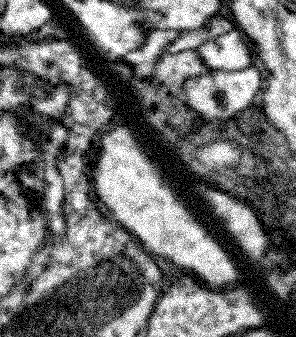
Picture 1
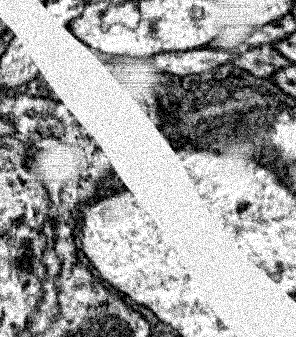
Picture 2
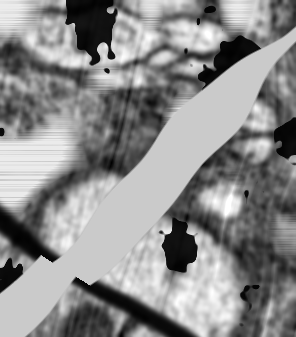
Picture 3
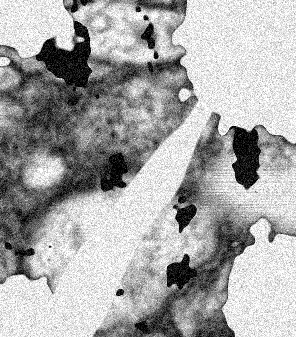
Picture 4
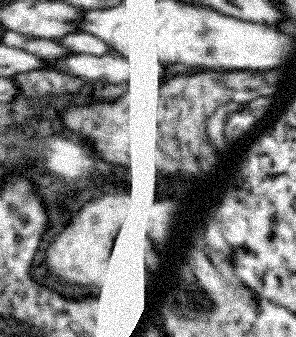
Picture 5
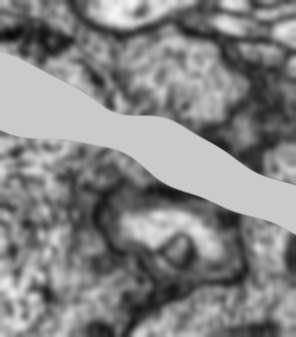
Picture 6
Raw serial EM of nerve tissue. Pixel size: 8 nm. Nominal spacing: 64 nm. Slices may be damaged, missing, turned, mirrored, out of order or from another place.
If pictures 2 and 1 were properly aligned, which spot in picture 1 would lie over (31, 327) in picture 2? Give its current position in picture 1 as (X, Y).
(50, 266)

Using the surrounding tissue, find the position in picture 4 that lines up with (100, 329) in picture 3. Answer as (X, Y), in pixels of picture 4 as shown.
(203, 336)

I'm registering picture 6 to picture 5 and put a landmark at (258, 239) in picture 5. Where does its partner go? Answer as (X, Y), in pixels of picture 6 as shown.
(25, 275)

